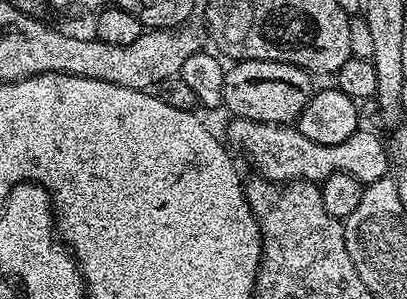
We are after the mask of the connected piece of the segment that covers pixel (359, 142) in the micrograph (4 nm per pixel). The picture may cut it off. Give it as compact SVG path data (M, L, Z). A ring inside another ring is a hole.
M249 118L231 119L228 126L227 141L237 146L248 157L255 173L266 182L283 184L285 182L325 182L332 174L349 174L362 183L376 182L385 177L388 171L389 149L376 134L365 128L357 129L350 140L342 140L342 144L314 144L295 125L275 126L269 122L255 122Z

